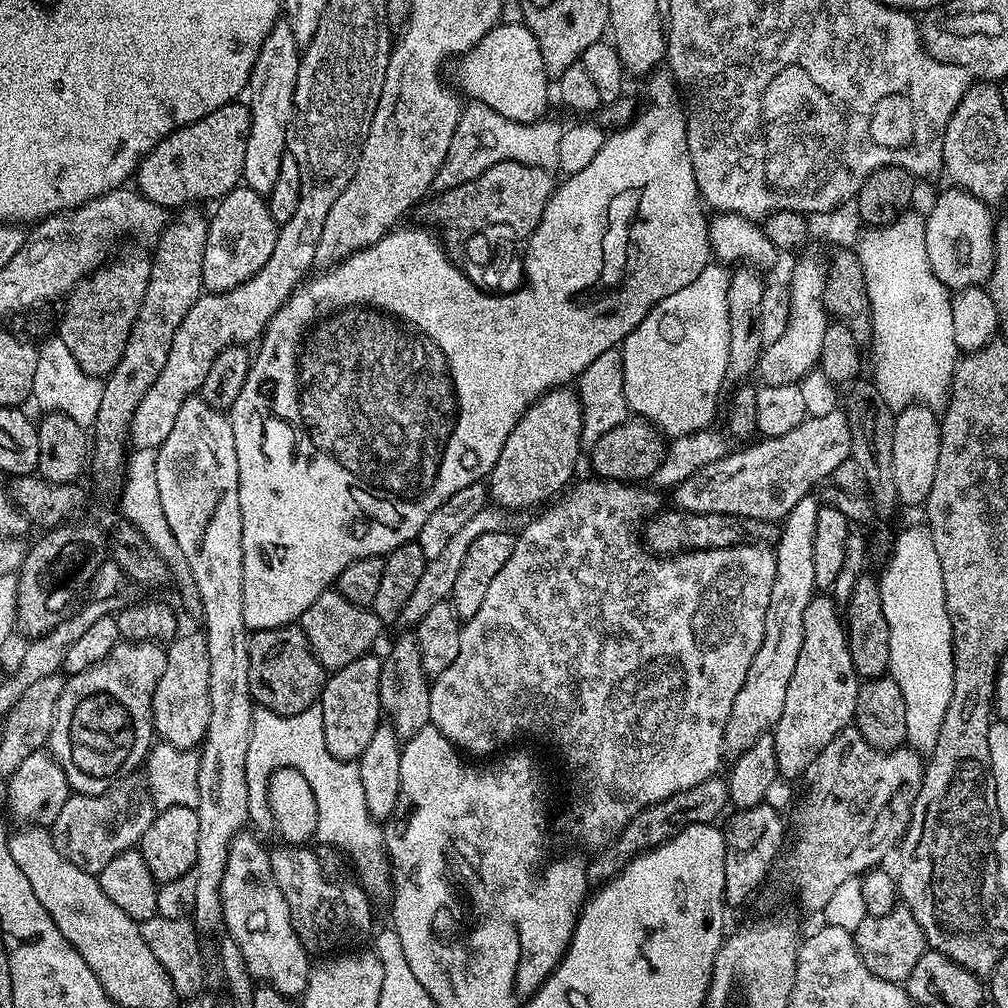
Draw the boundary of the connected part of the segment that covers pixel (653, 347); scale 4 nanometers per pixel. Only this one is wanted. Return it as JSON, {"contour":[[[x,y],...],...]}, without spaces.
{"contour":[[[723,263],[708,264],[690,286],[682,286],[670,298],[662,298],[662,302],[655,304],[623,342],[620,357],[628,411],[660,429],[665,437],[690,435],[713,427],[720,387],[726,384],[724,375],[730,354],[730,318],[726,306],[729,275]]]}

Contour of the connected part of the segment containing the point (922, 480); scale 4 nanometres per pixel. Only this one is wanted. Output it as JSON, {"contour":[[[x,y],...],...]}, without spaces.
{"contour":[[[912,404],[895,413],[896,421],[892,427],[894,434],[894,490],[896,499],[901,505],[923,505],[930,494],[930,486],[934,486],[934,470],[938,470],[938,450],[940,449],[940,420],[933,409],[924,404]]]}

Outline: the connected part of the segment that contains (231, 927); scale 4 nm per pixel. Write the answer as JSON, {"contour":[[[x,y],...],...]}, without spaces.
{"contour":[[[239,832],[230,842],[226,874],[222,874],[220,887],[223,927],[238,942],[253,981],[263,982],[283,996],[300,998],[308,988],[310,953],[302,946],[292,925],[290,906],[286,906],[286,898],[272,873],[269,849],[264,849],[250,832]]]}

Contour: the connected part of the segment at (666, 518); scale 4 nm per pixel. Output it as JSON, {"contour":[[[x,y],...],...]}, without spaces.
{"contour":[[[679,510],[671,511],[664,512],[661,516],[658,516],[659,514],[653,515],[653,520],[650,522],[648,520],[643,525],[643,528],[645,527],[645,546],[654,555],[664,556],[663,558],[675,558],[685,552],[706,548],[733,548],[735,544],[745,543],[746,537],[752,542],[768,542],[774,536],[773,525],[767,520],[743,521],[737,517],[723,516],[722,514],[686,513]]]}

